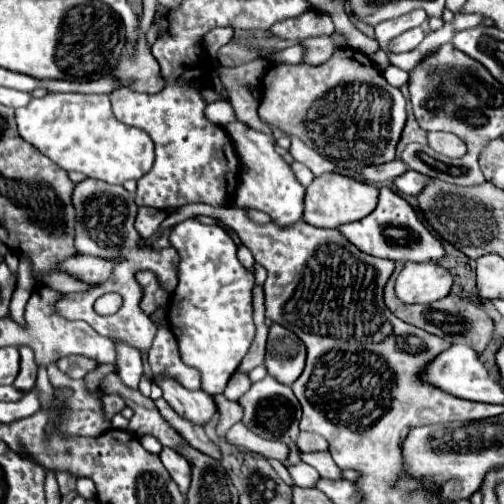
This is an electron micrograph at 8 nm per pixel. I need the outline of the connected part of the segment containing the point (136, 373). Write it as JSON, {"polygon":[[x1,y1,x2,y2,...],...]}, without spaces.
{"polygon":[[116,343,116,351,118,351,118,375,122,383,130,388,138,389,144,372,141,353,122,343]]}

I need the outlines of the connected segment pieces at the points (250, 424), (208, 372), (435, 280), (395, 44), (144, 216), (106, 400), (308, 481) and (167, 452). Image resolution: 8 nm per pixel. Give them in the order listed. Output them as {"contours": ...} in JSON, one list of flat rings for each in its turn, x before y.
{"contours":[[[264,377,262,381,254,383,240,399,238,399,240,407,244,409,244,417,242,417,242,423,256,435,264,437,264,439,274,439,274,441,282,441,284,445,288,445,290,453,288,457,282,461,284,467,290,467,290,465,296,465,296,463,302,463,300,459,300,447,296,445,296,439,298,439,298,423,300,423,300,417,302,417,302,409,300,409,300,403,298,399,294,397,292,389,278,383,276,379,272,377]],[[186,219,172,227,170,231,170,245,178,251,180,263,178,263,178,285,170,297,170,329,178,339,178,349,182,355,182,361,202,375,202,391,210,395,218,395,224,391,228,379,238,369,240,361,248,353,252,341,254,341,254,307,252,307,252,289,254,289,254,275,242,267,242,263,236,257,236,243,230,239,222,227,216,225,202,225,194,219]],[[404,263,404,269,398,273,396,277,396,285,394,285,394,291,396,291,396,297,404,303,432,303,436,299,442,299,450,293,450,287,452,287,452,275,440,267,438,263]],[[414,27,414,29,410,29,410,31,406,31,406,33,398,35,398,37,394,37,388,43,388,47,390,47,390,51,393,53,406,53,406,51,416,49,422,43,422,39,424,39,422,29]],[[140,207,140,209,138,209,138,217,136,217,136,231,138,231,144,239,148,239,148,237,152,237,152,235,158,231,160,223,162,223,166,217,168,217,166,211,158,211,158,209,154,209,154,207]],[[104,395,102,397,102,413,106,419,112,419,122,409,124,409,124,401,120,395]],[[302,465,302,469,296,469,296,473,300,473,300,475,294,477,294,481,300,487,316,487,316,483,320,479,318,471,314,467,310,467,310,465]],[[164,447,160,451,160,459,162,459,164,467,168,469,168,473,172,475,172,479,178,483,180,491,186,495,188,485,190,485,190,463,186,461,186,457,170,447]]]}

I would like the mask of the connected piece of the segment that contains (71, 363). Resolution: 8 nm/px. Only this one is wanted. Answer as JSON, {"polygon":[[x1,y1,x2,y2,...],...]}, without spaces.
{"polygon":[[68,355,58,361,58,369,66,373,72,379,82,379,88,371,96,369,96,361,90,361,88,357,78,357,78,355]]}

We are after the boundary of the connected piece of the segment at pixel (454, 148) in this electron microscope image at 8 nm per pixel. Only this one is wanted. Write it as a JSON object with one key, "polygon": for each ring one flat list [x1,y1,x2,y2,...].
{"polygon":[[430,131,428,133,428,145,438,151,438,153,444,153,446,157,458,157,458,155,464,155,466,153,466,145,462,143,462,139,458,139,456,135,452,133,436,133,436,131]]}

